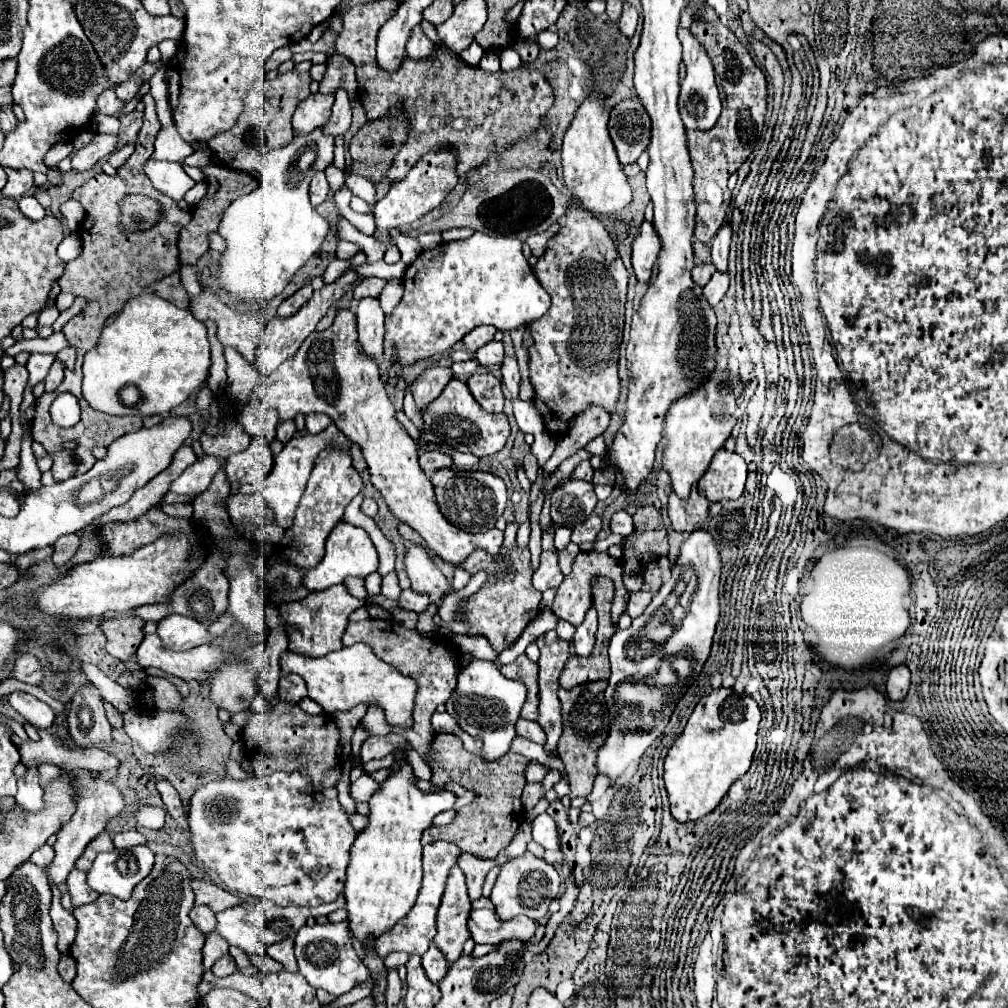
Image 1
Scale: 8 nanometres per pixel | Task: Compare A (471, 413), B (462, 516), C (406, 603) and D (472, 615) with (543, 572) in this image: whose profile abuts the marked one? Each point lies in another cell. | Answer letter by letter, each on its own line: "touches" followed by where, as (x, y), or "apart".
A: apart
B: apart
C: apart
D: touches (533, 584)

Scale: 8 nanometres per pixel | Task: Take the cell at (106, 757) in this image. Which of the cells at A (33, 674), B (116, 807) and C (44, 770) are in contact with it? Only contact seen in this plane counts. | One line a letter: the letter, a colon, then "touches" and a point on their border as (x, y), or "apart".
A: apart
B: touches (87, 772)
C: touches (51, 764)

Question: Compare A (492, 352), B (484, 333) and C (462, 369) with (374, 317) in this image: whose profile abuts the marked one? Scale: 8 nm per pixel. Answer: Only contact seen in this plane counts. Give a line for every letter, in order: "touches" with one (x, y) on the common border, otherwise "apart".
A: apart
B: apart
C: apart

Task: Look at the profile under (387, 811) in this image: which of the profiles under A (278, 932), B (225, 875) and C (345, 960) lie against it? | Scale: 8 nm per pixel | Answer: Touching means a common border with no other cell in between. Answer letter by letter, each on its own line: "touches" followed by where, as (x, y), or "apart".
A: touches (345, 900)
B: touches (348, 863)
C: touches (348, 929)

